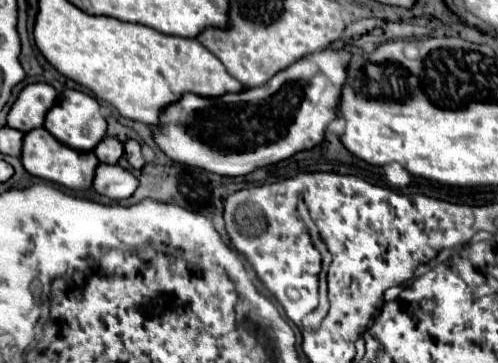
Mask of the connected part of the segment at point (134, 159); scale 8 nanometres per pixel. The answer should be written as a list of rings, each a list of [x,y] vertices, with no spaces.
[[[130,139],[124,143],[124,155],[128,159],[128,163],[134,167],[134,169],[142,169],[144,167],[144,157],[142,157],[142,145],[136,141],[136,139]]]

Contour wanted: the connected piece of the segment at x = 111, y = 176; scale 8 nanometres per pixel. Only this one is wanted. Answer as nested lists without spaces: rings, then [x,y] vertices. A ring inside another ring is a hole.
[[[100,165],[96,169],[94,189],[110,199],[128,199],[138,189],[138,179],[120,165]]]

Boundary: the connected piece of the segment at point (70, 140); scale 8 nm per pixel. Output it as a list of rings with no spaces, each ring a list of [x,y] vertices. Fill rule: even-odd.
[[[64,89],[58,95],[52,111],[48,111],[48,115],[46,115],[44,127],[58,141],[62,141],[64,145],[78,149],[78,151],[92,151],[96,147],[96,143],[100,143],[100,139],[104,139],[104,135],[106,135],[106,119],[100,115],[100,103],[92,95],[76,91],[76,89]],[[84,129],[88,129],[88,133],[82,133]]]

